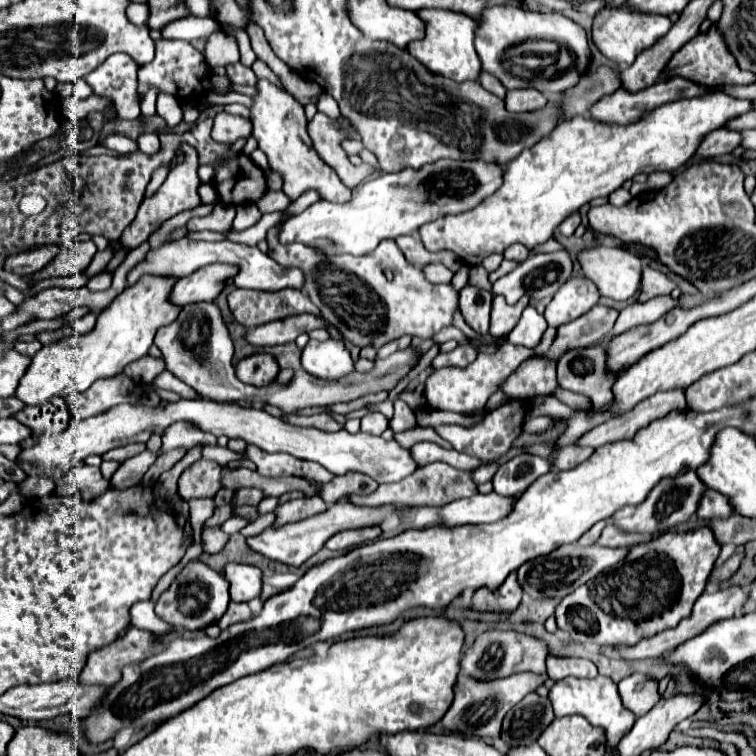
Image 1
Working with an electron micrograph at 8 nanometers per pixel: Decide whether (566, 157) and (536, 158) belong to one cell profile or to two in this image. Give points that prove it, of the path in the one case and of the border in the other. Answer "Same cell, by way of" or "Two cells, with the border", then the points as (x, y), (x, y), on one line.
Same cell, by way of (556, 169)

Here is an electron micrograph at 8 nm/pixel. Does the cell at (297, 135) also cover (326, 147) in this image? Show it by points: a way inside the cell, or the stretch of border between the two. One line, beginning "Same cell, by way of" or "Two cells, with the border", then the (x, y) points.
Two cells, with the border (308, 122), (308, 133), (316, 153), (319, 154), (323, 162), (326, 162), (335, 170), (343, 184), (352, 189)

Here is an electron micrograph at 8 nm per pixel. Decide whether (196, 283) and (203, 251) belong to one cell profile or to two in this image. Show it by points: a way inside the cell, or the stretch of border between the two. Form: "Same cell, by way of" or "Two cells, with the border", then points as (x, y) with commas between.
Two cells, with the border (176, 279), (190, 276), (199, 268), (211, 264), (221, 263), (238, 266), (238, 274), (234, 278), (228, 279), (226, 284)

